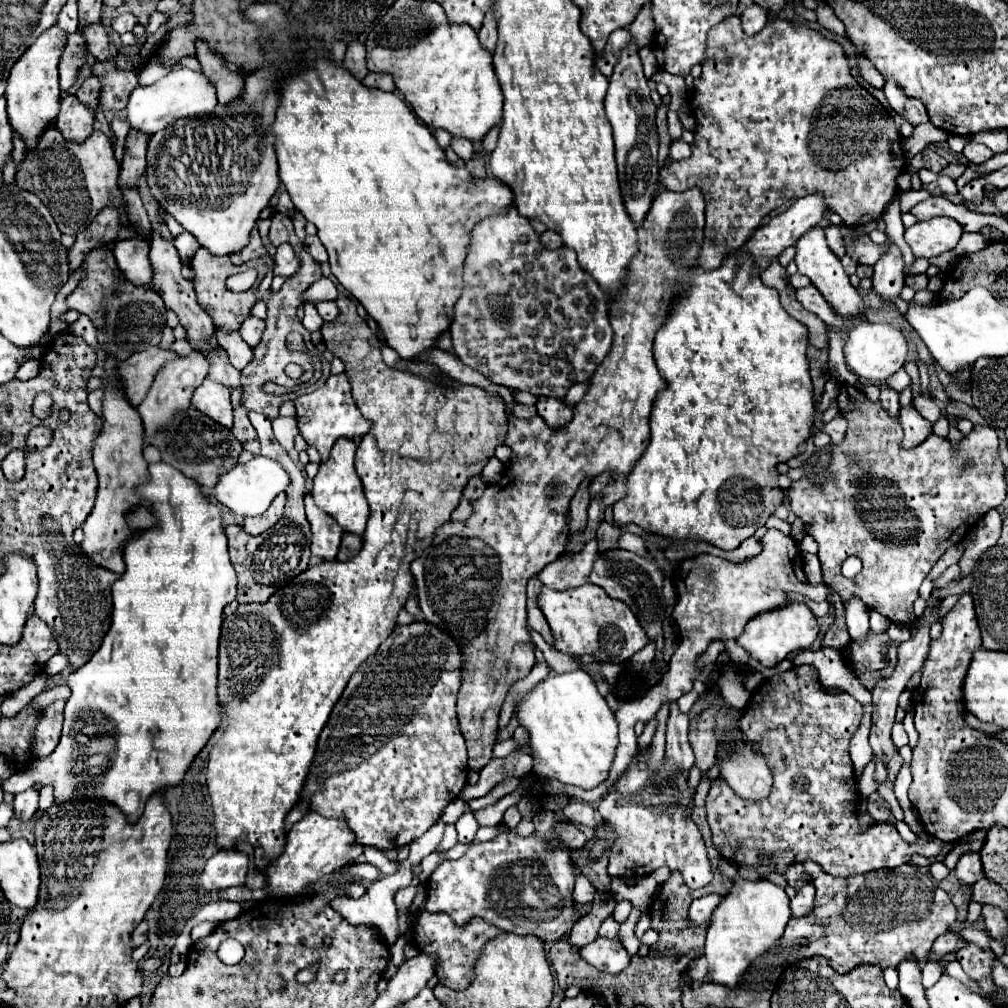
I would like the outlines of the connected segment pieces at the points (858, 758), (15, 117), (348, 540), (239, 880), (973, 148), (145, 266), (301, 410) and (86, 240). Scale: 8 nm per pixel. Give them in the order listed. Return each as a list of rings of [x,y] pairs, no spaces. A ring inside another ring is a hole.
[[[869,704],[865,706],[863,724],[857,728],[855,736],[851,738],[851,760],[855,764],[867,764],[871,760],[871,748],[869,748]]]
[[[57,26],[43,32],[37,42],[15,62],[9,80],[7,80],[7,116],[11,128],[21,136],[21,140],[27,144],[25,150],[31,152],[35,144],[39,142],[39,136],[43,134],[43,128],[47,124],[53,124],[59,108],[61,108],[61,90],[59,90],[59,76],[57,76],[57,64],[63,54],[67,42],[67,34],[61,32]]]
[[[345,534],[343,540],[341,540],[341,548],[339,548],[337,560],[349,560],[359,550],[361,550],[361,540],[357,536],[353,536],[353,534]]]
[[[219,850],[213,858],[207,860],[205,870],[199,876],[199,884],[205,890],[225,890],[231,886],[243,884],[249,870],[249,856],[237,850],[223,852]]]
[[[969,140],[963,148],[963,156],[969,160],[969,162],[987,162],[987,158],[993,156],[993,152],[985,146],[985,144],[977,144],[973,140]]]
[[[137,236],[133,240],[115,242],[113,256],[115,256],[119,270],[125,274],[127,280],[131,280],[131,284],[151,288],[153,292],[159,294],[159,288],[151,284],[153,272],[149,264],[149,244],[143,236]]]
[[[347,374],[329,376],[327,382],[321,388],[317,388],[315,392],[311,392],[307,396],[299,396],[295,400],[295,408],[297,408],[297,422],[299,422],[301,436],[305,438],[305,442],[309,446],[319,450],[323,462],[329,458],[329,452],[339,438],[365,436],[367,430],[371,428],[371,424],[367,424],[367,420],[361,416],[359,408],[355,406]]]
[[[111,206],[103,208],[93,220],[93,224],[85,232],[77,234],[75,244],[69,248],[69,254],[67,254],[69,268],[71,270],[81,268],[83,256],[87,256],[87,252],[91,252],[91,248],[97,248],[99,244],[113,242],[117,232],[119,232],[119,210]]]

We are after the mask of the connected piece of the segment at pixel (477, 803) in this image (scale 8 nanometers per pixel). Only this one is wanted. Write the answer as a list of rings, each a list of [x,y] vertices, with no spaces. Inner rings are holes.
[[[509,778],[504,780],[503,782],[497,784],[496,788],[487,794],[487,796],[470,800],[470,808],[475,811],[495,804],[495,802],[497,802],[502,797],[514,792],[518,788],[519,783],[520,780],[517,778]]]

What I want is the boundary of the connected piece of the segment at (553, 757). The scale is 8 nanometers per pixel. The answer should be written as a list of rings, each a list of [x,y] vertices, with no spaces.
[[[577,670],[577,674],[551,674],[527,692],[517,704],[515,716],[531,734],[535,750],[533,772],[541,778],[593,790],[607,780],[619,744],[615,716],[599,694],[595,680]]]

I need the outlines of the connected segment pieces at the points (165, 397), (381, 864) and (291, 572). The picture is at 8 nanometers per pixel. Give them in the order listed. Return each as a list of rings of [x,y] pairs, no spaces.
[[[175,340],[171,346],[169,346],[171,352],[177,354],[175,360],[169,360],[167,364],[163,364],[163,368],[157,372],[155,376],[155,382],[151,386],[151,390],[147,392],[145,400],[141,402],[141,406],[137,408],[141,418],[143,418],[143,426],[145,426],[145,438],[149,438],[153,434],[153,430],[161,428],[163,424],[169,422],[169,418],[179,412],[179,410],[185,410],[189,404],[191,404],[191,396],[195,392],[195,388],[205,380],[207,376],[207,368],[209,368],[209,362],[207,358],[201,354],[201,352],[195,352],[191,350],[189,342],[187,340]]]
[[[367,846],[365,848],[365,856],[367,856],[369,864],[373,864],[373,866],[377,866],[381,870],[381,874],[391,874],[397,868],[397,862],[391,862],[381,850],[373,850],[373,848]]]
[[[249,412],[249,420],[253,424],[253,428],[259,434],[261,440],[261,454],[279,462],[285,472],[289,474],[289,486],[285,490],[287,494],[287,510],[283,514],[283,518],[279,520],[279,524],[275,524],[271,530],[263,532],[261,536],[251,536],[247,534],[241,526],[231,524],[225,528],[225,536],[229,540],[229,554],[231,554],[231,562],[235,566],[237,572],[237,598],[233,604],[229,604],[225,608],[225,614],[233,614],[237,610],[237,606],[241,604],[251,604],[251,602],[267,602],[271,598],[271,594],[275,594],[277,588],[281,588],[283,584],[289,584],[295,576],[299,576],[301,572],[307,570],[309,566],[309,558],[311,558],[311,550],[309,550],[309,542],[311,542],[311,532],[309,532],[309,522],[305,518],[305,508],[303,508],[303,498],[305,498],[305,472],[301,472],[295,462],[289,458],[289,454],[279,446],[279,442],[273,436],[273,428],[271,428],[271,420],[263,414],[257,412]]]

